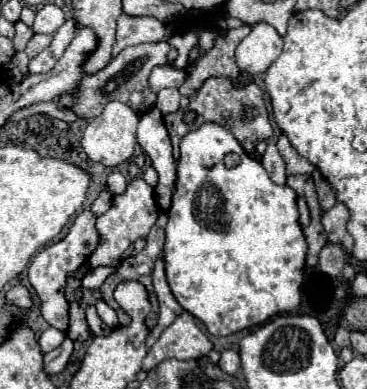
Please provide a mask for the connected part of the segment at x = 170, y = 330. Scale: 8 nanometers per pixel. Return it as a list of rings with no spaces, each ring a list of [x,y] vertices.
[[[190,313],[180,315],[170,327],[164,329],[160,339],[148,349],[142,369],[150,371],[152,367],[156,367],[160,361],[168,357],[176,357],[176,359],[206,357],[208,351],[212,349],[212,343],[200,329],[196,331],[196,327],[198,325],[194,323],[194,317]]]

